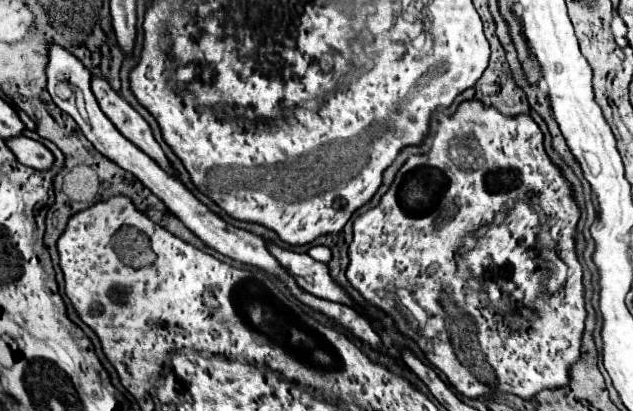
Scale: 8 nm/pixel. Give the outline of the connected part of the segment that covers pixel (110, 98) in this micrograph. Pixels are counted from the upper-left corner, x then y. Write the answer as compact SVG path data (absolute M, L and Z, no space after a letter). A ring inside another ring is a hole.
M92 75L92 93L100 105L100 109L104 111L104 115L116 125L116 129L128 139L132 141L136 147L140 147L142 151L146 151L164 171L168 171L170 175L174 175L174 169L170 167L166 155L162 153L160 145L156 143L156 139L152 137L150 125L140 117L140 113L136 113L112 87L106 79L100 79L96 75Z

